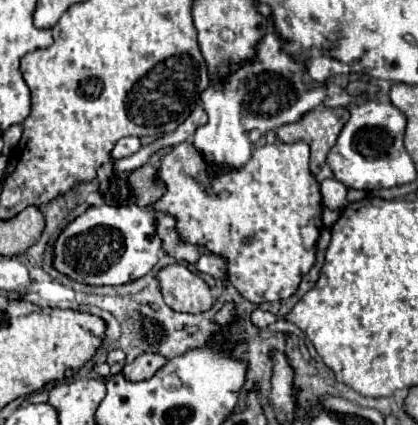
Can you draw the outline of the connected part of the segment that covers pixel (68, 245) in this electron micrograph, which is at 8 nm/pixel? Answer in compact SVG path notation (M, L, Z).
M91 206L61 230L53 246L53 268L89 286L121 286L149 274L159 252L161 240L155 232L155 210L151 206Z

